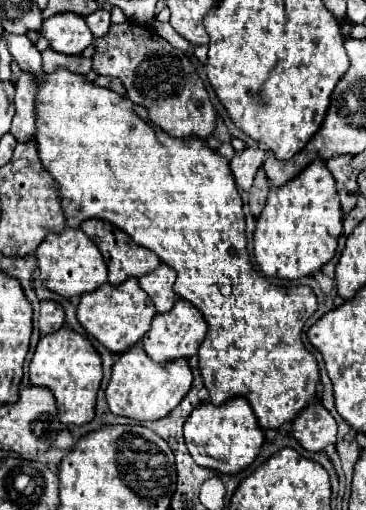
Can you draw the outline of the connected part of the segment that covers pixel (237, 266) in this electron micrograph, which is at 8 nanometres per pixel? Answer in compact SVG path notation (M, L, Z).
M56 70L54 74L40 74L36 76L36 80L40 82L40 90L36 96L36 142L38 142L38 152L40 152L40 160L44 164L44 168L54 176L54 180L60 186L60 198L62 198L62 208L68 220L70 228L80 228L80 224L84 220L90 218L98 218L98 220L106 220L110 224L114 224L116 228L120 228L122 232L126 232L136 244L150 248L152 252L158 254L158 258L168 264L170 268L174 268L178 272L178 278L174 282L174 292L182 298L186 298L188 302L192 302L206 318L208 322L208 334L204 338L204 342L200 344L198 350L198 358L200 358L200 372L202 372L202 380L204 386L210 392L210 402L214 404L222 404L234 396L242 396L250 402L258 424L262 428L280 428L284 422L290 422L314 396L316 396L316 384L318 384L318 362L316 358L304 348L302 344L302 326L304 322L310 318L310 314L318 308L316 304L316 296L312 292L310 286L274 286L268 284L266 278L262 278L250 264L248 252L246 252L246 236L244 236L244 212L242 212L242 198L238 194L238 188L234 184L234 176L230 172L228 160L224 156L220 156L216 150L208 148L204 140L200 140L198 136L190 136L188 140L184 138L174 138L168 132L156 128L152 122L140 118L134 110L134 104L130 98L120 96L108 88L100 88L94 86L92 82L82 80L78 74L72 74L68 70Z

